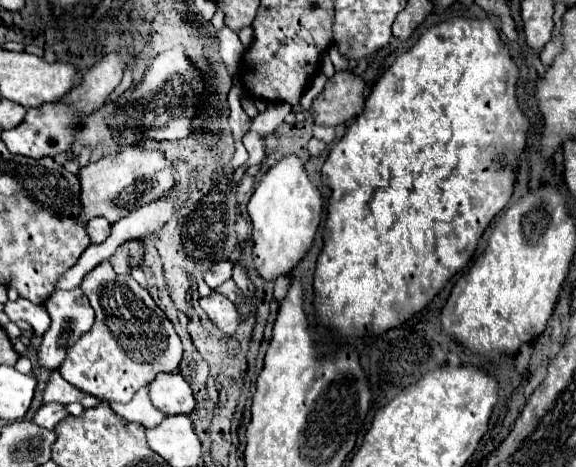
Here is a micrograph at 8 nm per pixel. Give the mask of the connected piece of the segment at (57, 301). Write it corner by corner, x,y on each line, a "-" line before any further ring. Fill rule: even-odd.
74,287
74,289
68,289
68,291
56,289
48,297
46,309
52,317
52,325
42,337
42,345
38,347
38,359
40,359
40,365
44,369
58,369
66,351
80,339
82,333
90,331
90,327
94,325
94,309
92,309
88,297
84,295
84,291
80,291
80,287

